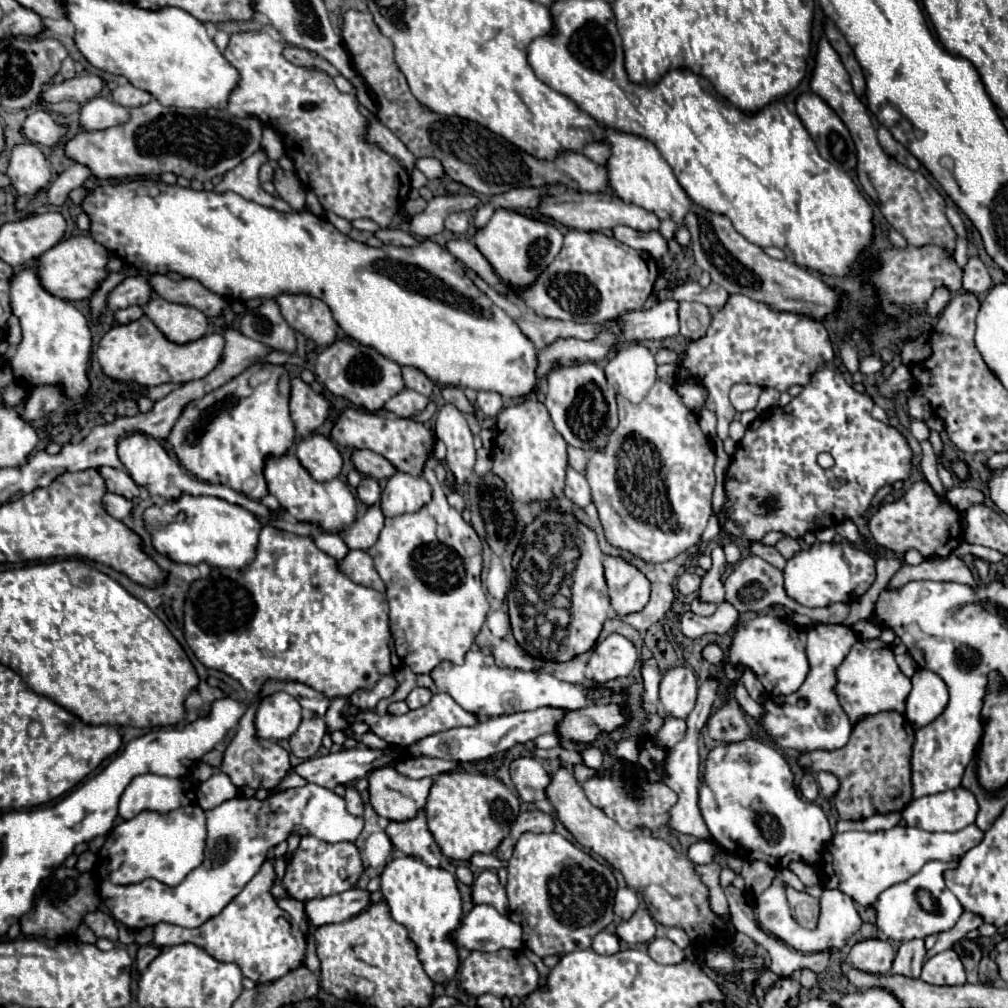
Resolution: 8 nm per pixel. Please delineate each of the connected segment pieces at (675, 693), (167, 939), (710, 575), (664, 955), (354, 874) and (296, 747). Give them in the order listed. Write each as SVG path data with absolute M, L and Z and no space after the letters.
M670 668L660 682L660 702L666 714L674 718L686 718L698 696L698 680L690 668Z
M266 860L262 864L262 870L244 886L244 890L214 918L210 918L206 924L186 930L174 924L156 924L154 926L154 944L164 946L176 946L192 942L200 948L204 948L210 956L214 956L220 962L234 962L240 966L242 974L254 982L274 982L282 976L286 976L290 970L296 970L306 960L306 938L290 922L284 910L276 906L274 896L270 894L270 888L274 884L274 868L272 860Z
M722 548L712 550L712 560L714 560L712 568L702 578L702 584L700 584L700 590L698 590L698 600L720 604L720 602L724 602L724 584L722 584L720 576L722 576L724 564L726 564Z
M654 938L648 944L648 954L658 964L680 964L686 958L684 950L680 950L678 946L674 946L674 942L670 942L668 938Z
M302 836L300 846L292 854L290 862L286 864L286 874L282 878L282 886L286 888L290 898L306 902L310 898L326 898L326 896L356 888L362 872L364 872L364 864L360 858L360 850L356 848L354 842L330 844L330 842L318 840L314 836Z
M318 716L304 718L298 730L290 736L292 754L298 758L312 758L320 750L322 738L326 736L326 732L328 732L328 726L322 718Z

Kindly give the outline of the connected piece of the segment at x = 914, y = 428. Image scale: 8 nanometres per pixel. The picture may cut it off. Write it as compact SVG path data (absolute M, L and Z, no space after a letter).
M910 418L910 432L912 432L912 436L914 436L918 442L928 440L928 426L926 426L922 420Z

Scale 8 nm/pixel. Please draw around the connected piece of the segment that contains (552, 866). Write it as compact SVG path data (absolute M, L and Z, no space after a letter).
M556 832L522 834L508 862L510 916L522 926L524 944L540 956L590 948L594 936L614 922L616 890L618 882L608 864L600 864Z

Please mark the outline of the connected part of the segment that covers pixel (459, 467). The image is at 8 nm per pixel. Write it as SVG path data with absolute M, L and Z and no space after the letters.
M444 404L436 414L436 438L446 444L446 464L462 484L474 470L476 448L464 414L454 404Z

